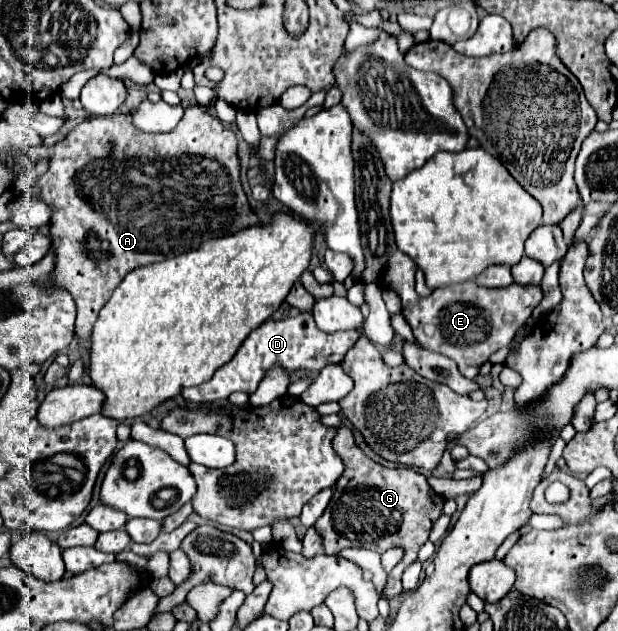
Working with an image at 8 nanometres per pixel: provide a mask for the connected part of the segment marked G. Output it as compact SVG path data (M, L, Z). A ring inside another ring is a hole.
M347 427L337 429L337 435L333 437L333 449L341 457L345 471L335 483L333 497L325 509L325 515L321 515L321 519L315 523L315 529L323 539L325 553L341 551L351 545L359 545L361 549L371 549L377 553L385 553L391 547L405 547L405 557L388 574L384 590L388 600L399 597L403 591L401 575L417 559L419 549L427 543L433 523L443 513L445 499L429 487L425 475L407 467L387 469L371 461L355 445L353 433ZM347 535L361 535L361 543L357 537L351 539Z

